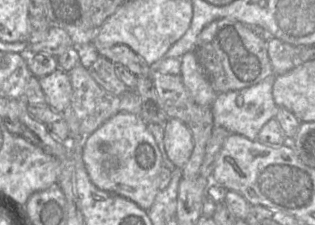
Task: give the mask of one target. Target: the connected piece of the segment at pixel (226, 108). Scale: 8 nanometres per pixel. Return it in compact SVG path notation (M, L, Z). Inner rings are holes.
M270 76L260 83L248 88L217 93L210 105L214 127L221 127L230 134L238 134L249 139L257 140L261 128L271 119L274 119L280 109L272 95L273 83L276 76Z

